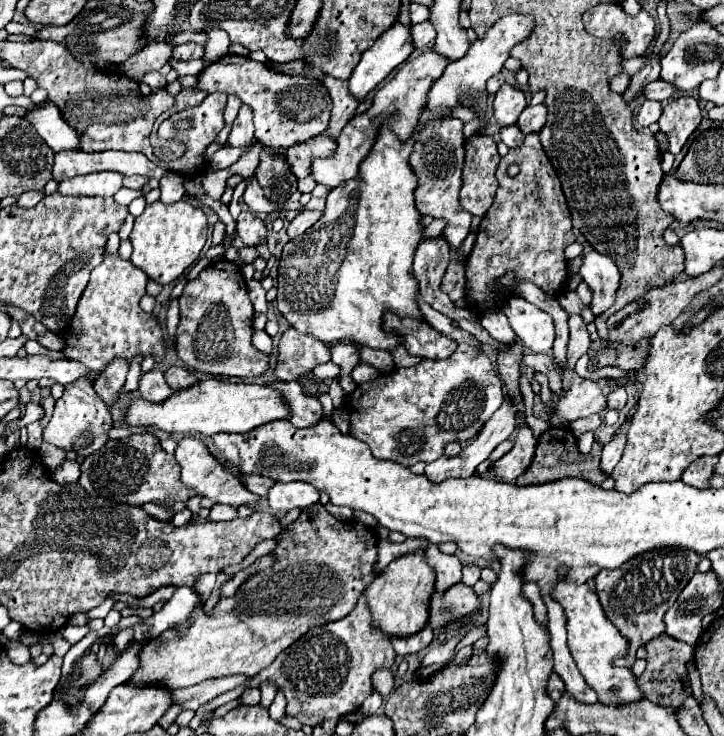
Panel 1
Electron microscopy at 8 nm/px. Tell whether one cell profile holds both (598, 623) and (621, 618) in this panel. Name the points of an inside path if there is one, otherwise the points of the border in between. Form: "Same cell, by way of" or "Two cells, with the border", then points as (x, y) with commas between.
Two cells, with the border (595, 590), (607, 619), (611, 621), (619, 630), (619, 633), (628, 641), (627, 654), (624, 657), (615, 659), (614, 664), (620, 668), (631, 668)

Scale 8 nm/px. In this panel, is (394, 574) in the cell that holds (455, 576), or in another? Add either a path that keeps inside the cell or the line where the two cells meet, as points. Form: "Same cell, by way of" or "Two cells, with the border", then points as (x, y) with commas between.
Two cells, with the border (426, 548), (426, 558), (428, 564), (435, 570), (436, 573), (436, 592)

